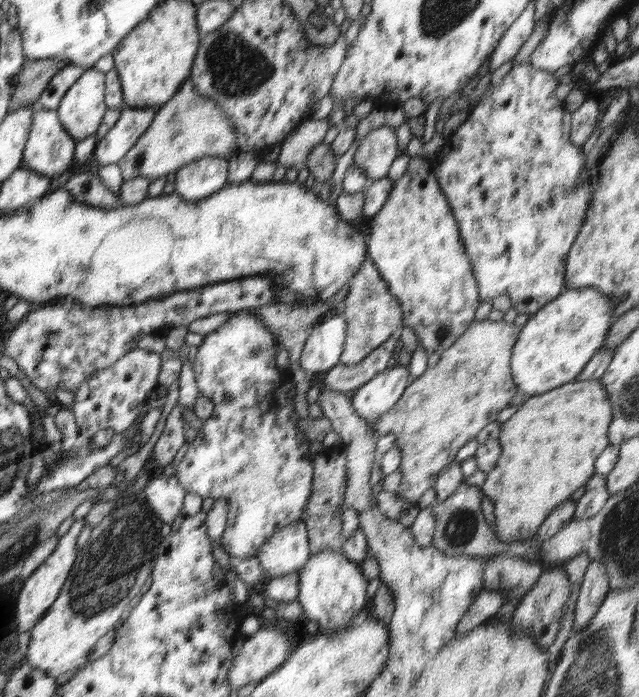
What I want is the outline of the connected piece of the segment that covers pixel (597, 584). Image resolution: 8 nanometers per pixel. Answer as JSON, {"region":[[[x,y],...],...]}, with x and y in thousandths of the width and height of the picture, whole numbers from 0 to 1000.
{"region":[[[925,803],[917,813],[911,831],[911,844],[908,844],[908,852],[901,862],[898,898],[894,910],[911,904],[914,898],[920,898],[920,892],[926,890],[933,877],[945,864],[945,858],[955,849],[953,831],[944,806]]]}

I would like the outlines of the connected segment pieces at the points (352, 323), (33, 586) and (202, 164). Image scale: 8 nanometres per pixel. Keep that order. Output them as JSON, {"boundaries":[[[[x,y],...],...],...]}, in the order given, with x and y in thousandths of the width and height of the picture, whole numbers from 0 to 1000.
{"boundaries":[[[[573,370],[563,387],[543,405],[545,422],[535,433],[532,448],[543,459],[543,478],[532,522],[552,524],[563,519],[606,485],[623,479],[629,465],[624,430],[609,420],[606,405],[598,399],[584,373]]],[[[133,743],[117,746],[116,752],[110,755],[110,760],[92,772],[85,792],[75,798],[72,806],[67,808],[67,812],[61,813],[47,829],[38,834],[27,864],[27,905],[30,908],[41,907],[41,904],[47,904],[53,900],[55,895],[74,881],[75,872],[81,869],[81,865],[85,865],[88,858],[94,854],[94,849],[103,836],[103,831],[110,824],[110,818],[113,818],[113,811],[119,803],[119,773],[133,753]]],[[[347,224],[319,225],[294,234],[274,248],[272,277],[279,277],[290,288],[311,288],[351,270],[357,253],[358,228]]]]}

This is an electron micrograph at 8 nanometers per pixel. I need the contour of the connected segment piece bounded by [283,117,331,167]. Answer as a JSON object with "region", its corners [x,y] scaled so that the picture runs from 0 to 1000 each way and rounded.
{"region":[[[513,169],[507,172],[477,171],[459,189],[452,201],[444,205],[443,237],[454,240],[474,238],[480,221],[507,201],[518,178]]]}

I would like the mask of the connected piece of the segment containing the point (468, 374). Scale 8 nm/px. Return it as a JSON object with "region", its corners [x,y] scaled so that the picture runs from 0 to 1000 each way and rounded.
{"region":[[[789,458],[742,459],[704,499],[690,505],[684,522],[667,529],[660,539],[637,554],[623,577],[596,597],[587,608],[587,617],[617,623],[620,643],[626,646],[628,663],[621,674],[629,680],[629,687],[617,692],[615,707],[620,712],[646,722],[654,719],[670,702],[681,697],[685,680],[712,661],[726,637],[743,630],[765,605],[776,604],[782,590],[801,577],[811,557],[801,542],[800,508],[814,475],[814,468]]]}

